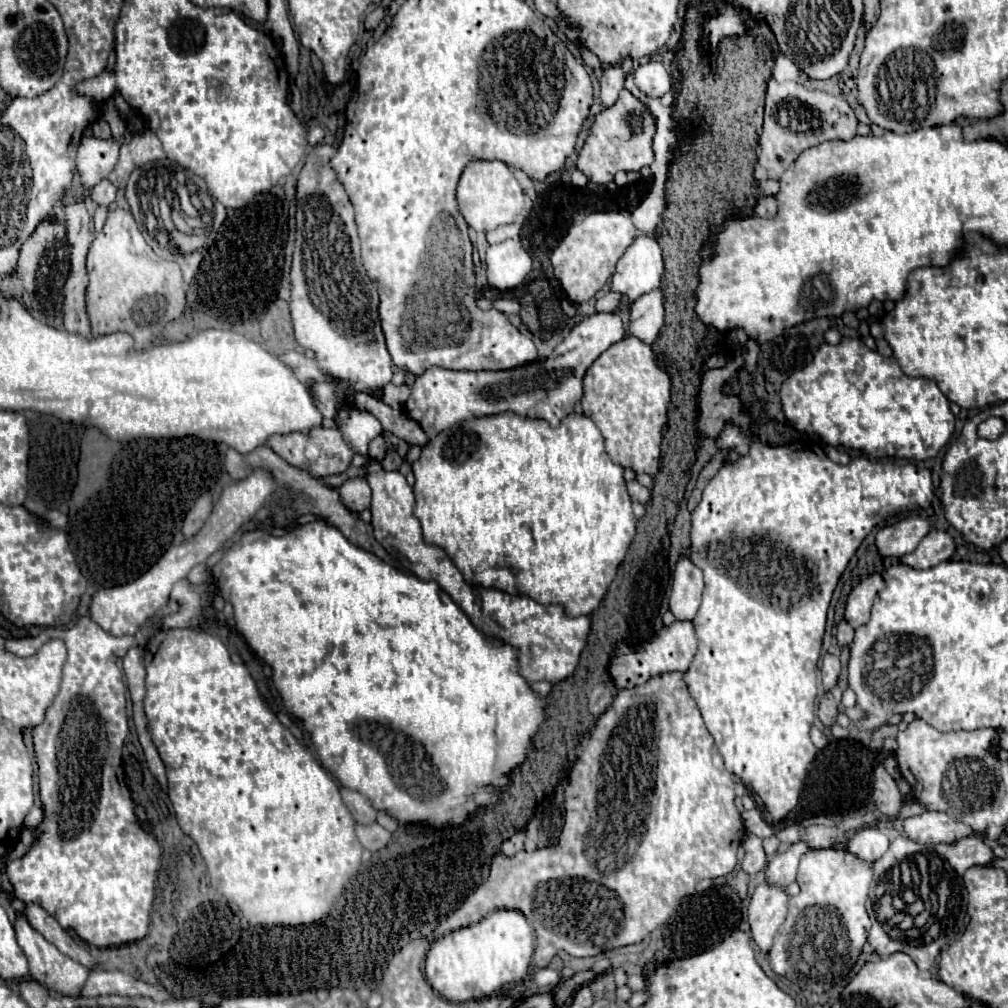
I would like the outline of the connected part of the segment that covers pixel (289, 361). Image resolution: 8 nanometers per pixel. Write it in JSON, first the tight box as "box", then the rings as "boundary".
{"box":[278,352,334,382],"boundary":[[[286,352],[286,354],[280,354],[278,356],[288,368],[292,368],[294,376],[298,380],[314,380],[314,382],[334,382],[332,378],[326,378],[314,360],[308,360],[304,354],[298,354],[298,352]]]}

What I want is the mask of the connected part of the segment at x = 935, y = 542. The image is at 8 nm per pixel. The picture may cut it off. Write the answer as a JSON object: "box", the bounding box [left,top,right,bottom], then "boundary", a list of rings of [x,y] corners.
{"box":[900,530,956,568],"boundary":[[[934,530],[922,538],[922,542],[914,552],[902,556],[900,562],[910,568],[932,568],[944,560],[950,560],[954,550],[956,550],[956,544],[952,536],[948,532]]]}

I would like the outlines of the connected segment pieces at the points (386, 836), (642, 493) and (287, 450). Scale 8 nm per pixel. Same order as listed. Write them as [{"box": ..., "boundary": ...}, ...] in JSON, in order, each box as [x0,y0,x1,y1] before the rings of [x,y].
[{"box":[356,822,390,852],"boundary":[[[374,822],[374,824],[358,824],[356,826],[356,836],[358,836],[360,844],[364,848],[368,848],[370,852],[378,852],[390,840],[390,832],[386,828],[382,828],[378,822]]]},{"box":[626,480,650,504],"boundary":[[[636,480],[626,482],[626,488],[628,488],[630,498],[632,498],[632,500],[636,500],[636,502],[640,502],[640,504],[646,504],[646,502],[650,500],[650,490],[648,490],[648,488],[644,488],[644,486],[640,486]]]},{"box":[266,428,354,476],"boundary":[[[312,428],[310,432],[290,432],[290,434],[274,434],[268,438],[266,446],[270,446],[280,458],[290,462],[292,466],[298,466],[302,470],[308,470],[312,476],[328,476],[328,474],[340,474],[350,466],[350,460],[354,452],[346,442],[342,440],[342,434],[334,428]]]}]

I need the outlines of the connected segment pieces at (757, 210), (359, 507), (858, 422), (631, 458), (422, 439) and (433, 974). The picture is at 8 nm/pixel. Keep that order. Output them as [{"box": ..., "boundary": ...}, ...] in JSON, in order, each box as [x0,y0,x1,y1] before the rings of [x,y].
[{"box":[754,196,776,218],"boundary":[[[760,196],[758,200],[756,200],[756,206],[754,206],[754,214],[758,214],[758,216],[764,216],[764,218],[774,218],[774,214],[776,214],[776,196]]]},{"box":[338,478,372,512],"boundary":[[[350,478],[346,480],[340,488],[338,488],[340,496],[342,496],[342,504],[352,510],[352,512],[362,512],[366,508],[370,508],[370,496],[372,490],[366,482],[366,478]]]},{"box":[780,338,954,460],"boundary":[[[842,338],[842,342],[838,346],[832,346],[832,344],[822,344],[818,348],[818,352],[814,354],[814,360],[812,364],[808,364],[804,370],[800,372],[794,372],[784,384],[782,384],[782,390],[780,390],[780,398],[782,398],[782,408],[784,408],[784,414],[786,418],[790,420],[790,424],[800,430],[800,432],[808,432],[808,434],[818,434],[826,444],[830,446],[844,446],[844,448],[854,448],[854,450],[862,450],[864,454],[868,456],[874,456],[874,458],[906,458],[906,460],[928,460],[928,458],[934,458],[940,448],[944,448],[954,432],[954,414],[950,412],[950,402],[948,398],[940,392],[940,388],[936,386],[934,380],[928,380],[928,378],[910,378],[902,372],[902,368],[898,366],[898,360],[896,358],[884,358],[880,356],[878,352],[870,350],[862,340],[854,340],[854,338]]]},{"box":[584,338,670,476],"boundary":[[[624,338],[612,344],[598,360],[588,368],[584,378],[584,414],[598,426],[604,438],[604,446],[612,462],[654,476],[658,472],[662,428],[670,406],[670,378],[656,366],[652,346],[638,342],[636,338]]]},{"box":[354,394,428,446],"boundary":[[[356,394],[354,404],[358,408],[364,408],[364,410],[372,412],[382,422],[386,432],[392,432],[394,436],[406,440],[410,446],[426,446],[428,444],[428,438],[426,438],[424,430],[414,420],[406,418],[398,410],[392,410],[382,400],[378,400],[374,396],[368,396],[368,394]]]},{"box":[426,910,536,1002],"boundary":[[[496,910],[478,924],[460,928],[436,940],[426,954],[426,980],[452,1002],[486,998],[522,980],[532,964],[536,934],[526,916],[518,910]]]}]

